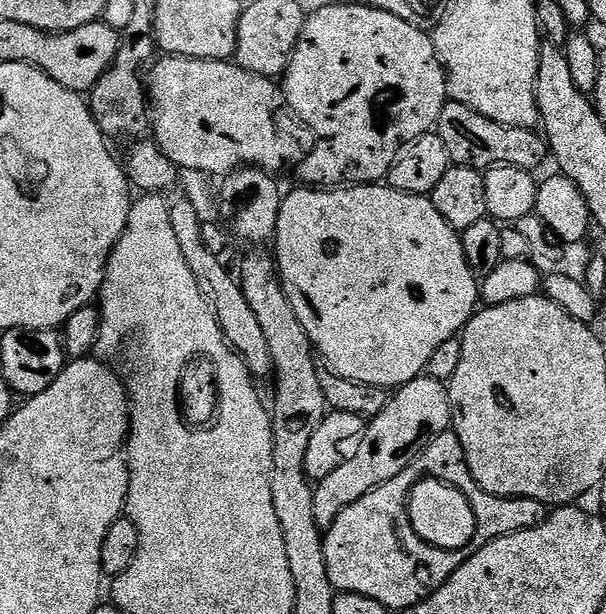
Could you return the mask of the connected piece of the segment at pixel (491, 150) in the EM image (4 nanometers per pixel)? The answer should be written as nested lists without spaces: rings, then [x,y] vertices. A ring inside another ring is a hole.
[[[448,100],[439,116],[437,132],[445,143],[452,162],[455,165],[467,165],[471,169],[486,171],[492,165],[516,165],[519,169],[535,171],[538,170],[538,165],[549,157],[549,146],[535,129],[502,125],[465,107],[459,101]]]

